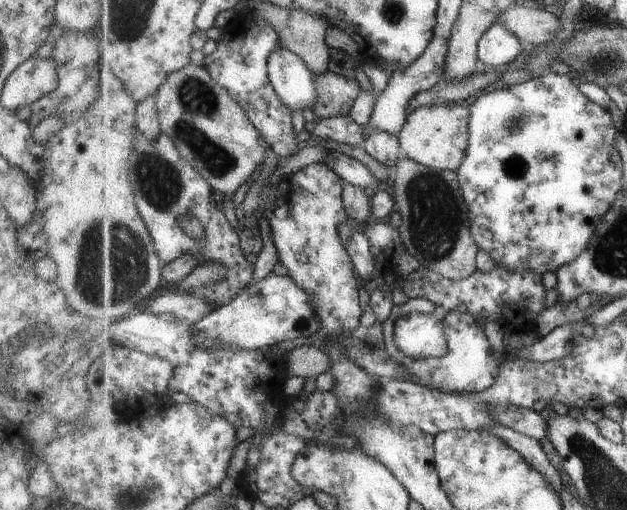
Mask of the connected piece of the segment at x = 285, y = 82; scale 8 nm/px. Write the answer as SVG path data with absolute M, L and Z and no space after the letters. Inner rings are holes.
M279 46L269 54L268 72L279 97L292 111L312 109L319 97L315 73L300 55Z

